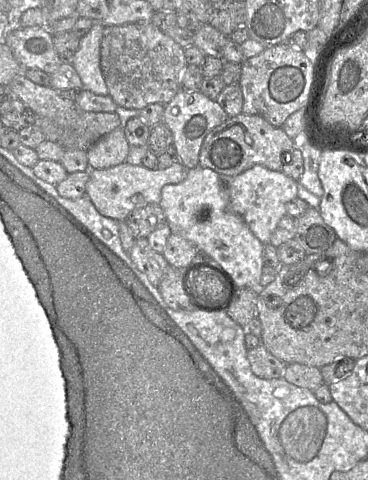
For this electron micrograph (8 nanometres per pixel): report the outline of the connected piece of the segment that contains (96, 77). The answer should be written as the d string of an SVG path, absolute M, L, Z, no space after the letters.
M95 22L91 30L81 38L79 48L71 60L78 75L81 78L83 89L89 90L98 95L108 95L108 88L101 69L101 41L105 25L102 22Z

